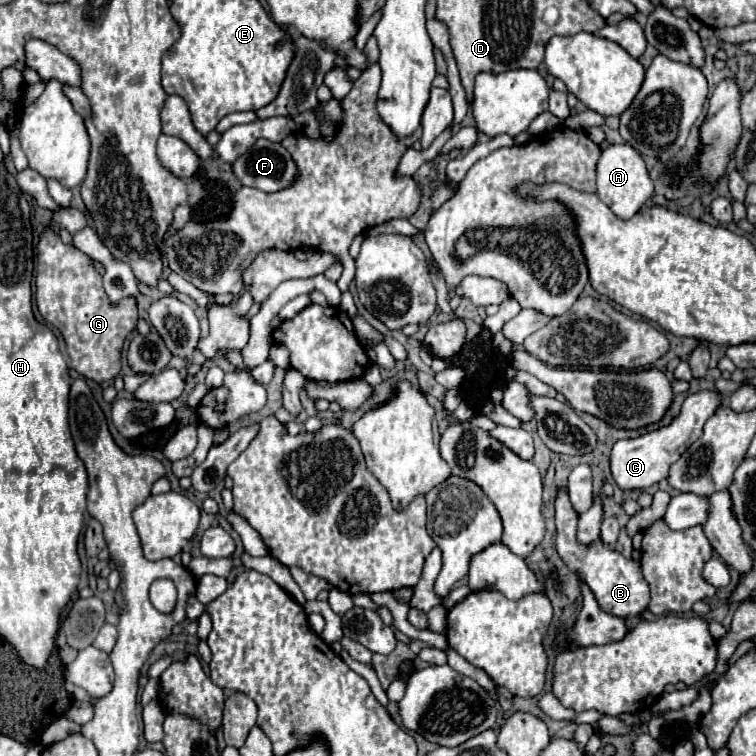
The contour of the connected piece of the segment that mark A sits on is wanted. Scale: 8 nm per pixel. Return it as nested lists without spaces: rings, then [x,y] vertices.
[[[610,145],[606,151],[602,151],[596,173],[598,173],[596,175],[596,185],[598,185],[596,195],[624,221],[632,219],[654,193],[654,183],[648,177],[642,157],[630,145]]]

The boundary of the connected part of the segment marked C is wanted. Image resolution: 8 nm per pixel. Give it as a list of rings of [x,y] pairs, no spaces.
[[[698,391],[694,395],[688,395],[682,403],[682,409],[678,417],[672,419],[668,427],[660,427],[654,431],[648,431],[634,439],[620,439],[610,457],[610,469],[614,475],[614,481],[620,489],[648,489],[662,479],[668,477],[668,467],[680,459],[680,455],[702,435],[702,427],[706,419],[710,419],[722,405],[722,395],[716,391]]]

